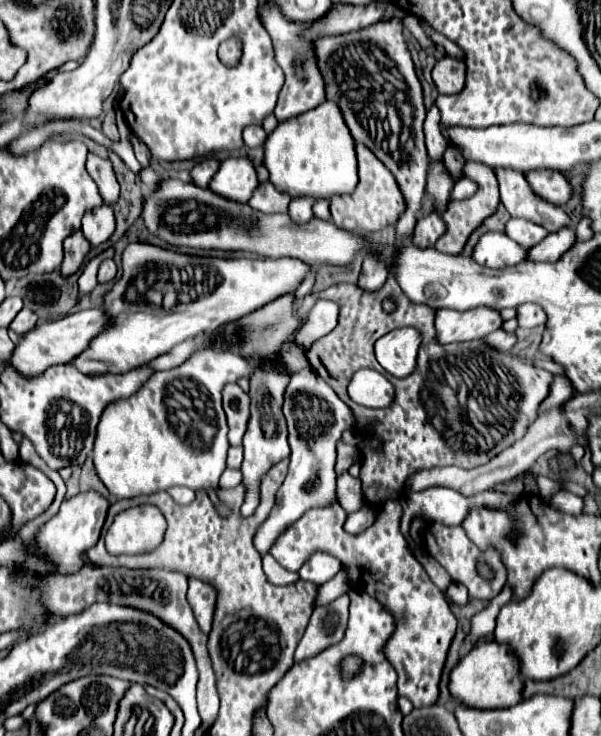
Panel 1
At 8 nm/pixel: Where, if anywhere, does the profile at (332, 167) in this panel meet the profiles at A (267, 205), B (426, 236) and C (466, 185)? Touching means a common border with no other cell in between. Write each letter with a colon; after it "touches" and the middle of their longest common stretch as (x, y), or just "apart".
A: touches (280, 189)
B: apart
C: apart

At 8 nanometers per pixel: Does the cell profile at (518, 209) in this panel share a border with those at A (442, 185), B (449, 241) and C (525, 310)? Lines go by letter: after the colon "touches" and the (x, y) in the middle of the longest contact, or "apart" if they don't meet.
A: apart
B: touches (497, 185)
C: apart

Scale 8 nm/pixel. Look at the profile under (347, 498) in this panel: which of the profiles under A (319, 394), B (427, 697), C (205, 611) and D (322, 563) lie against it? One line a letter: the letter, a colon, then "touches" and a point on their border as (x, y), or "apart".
A: touches (335, 488)
B: touches (341, 506)
C: apart
D: apart

